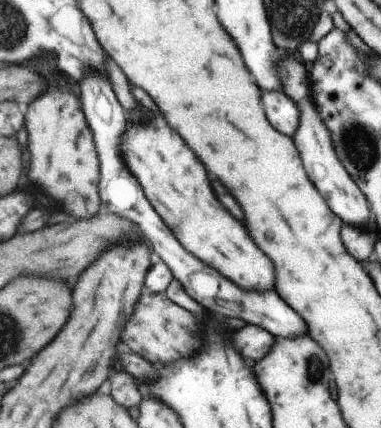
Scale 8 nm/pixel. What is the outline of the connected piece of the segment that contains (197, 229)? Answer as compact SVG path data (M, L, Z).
M160 114L154 116L146 126L128 124L124 156L154 212L192 256L214 268L224 278L230 278L234 284L242 286L242 290L264 292L274 288L272 262L256 248L246 228L220 206L210 190L202 164L182 142L182 138L166 126Z

